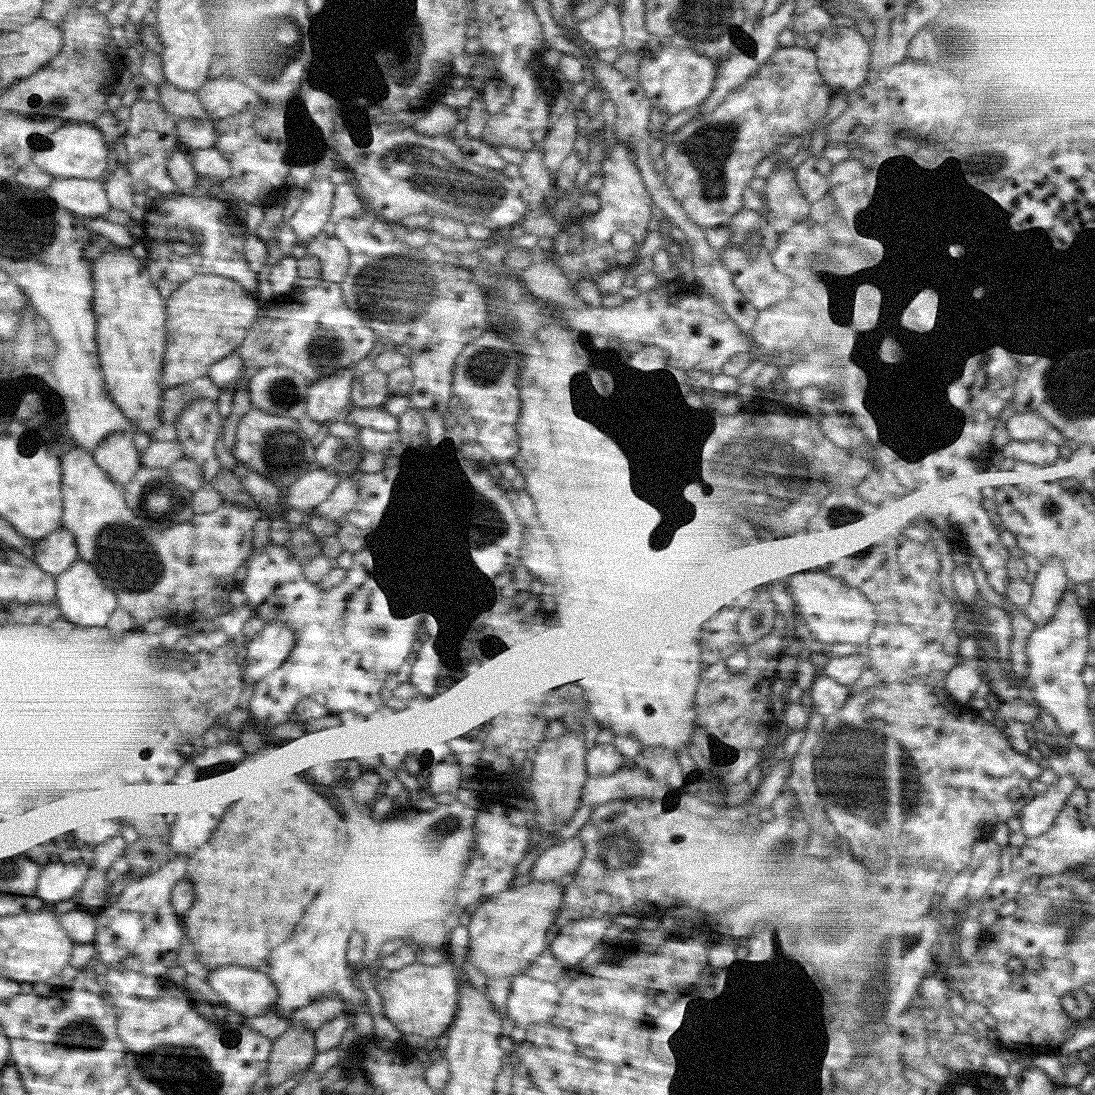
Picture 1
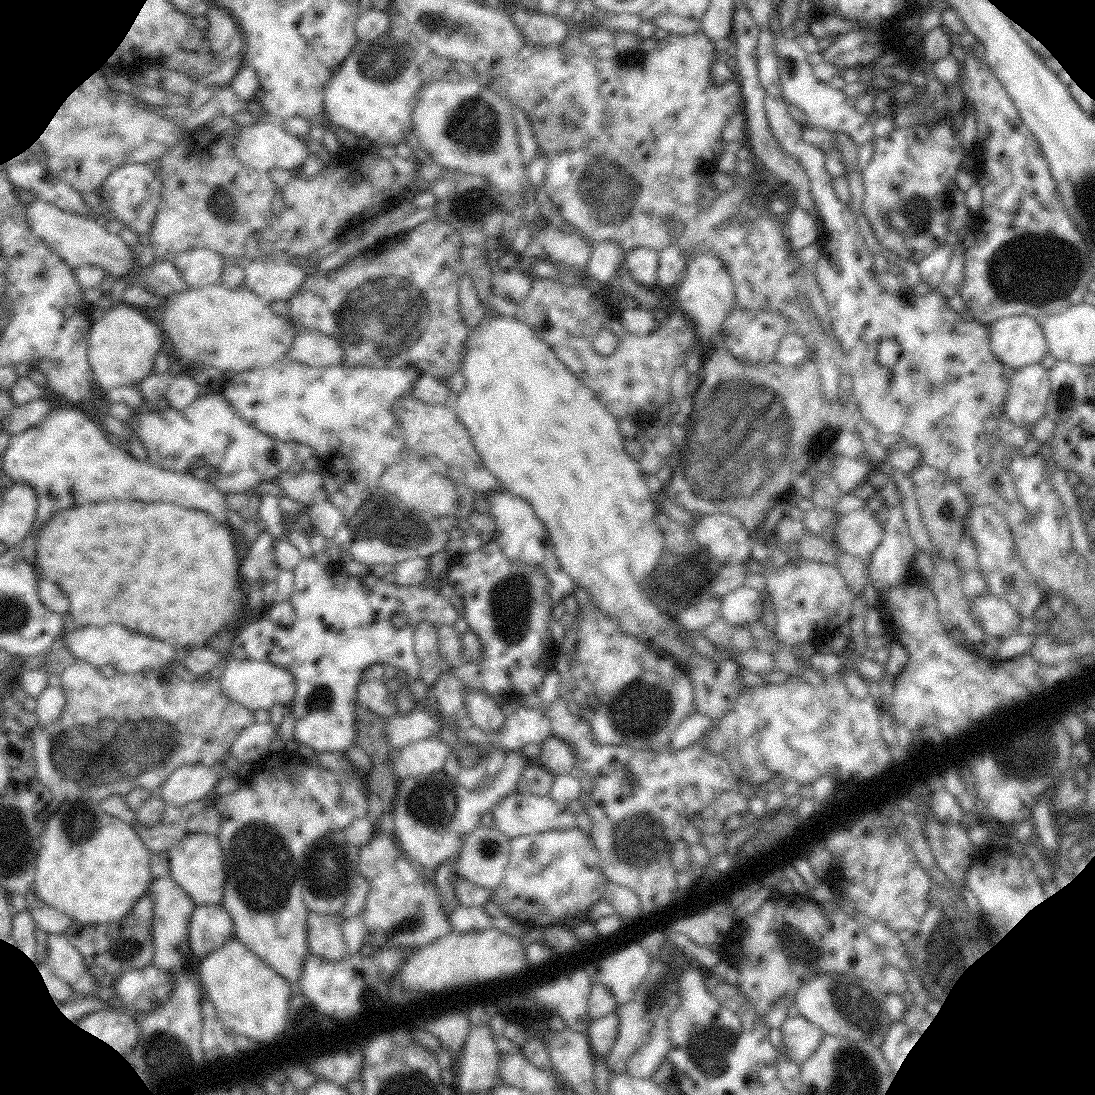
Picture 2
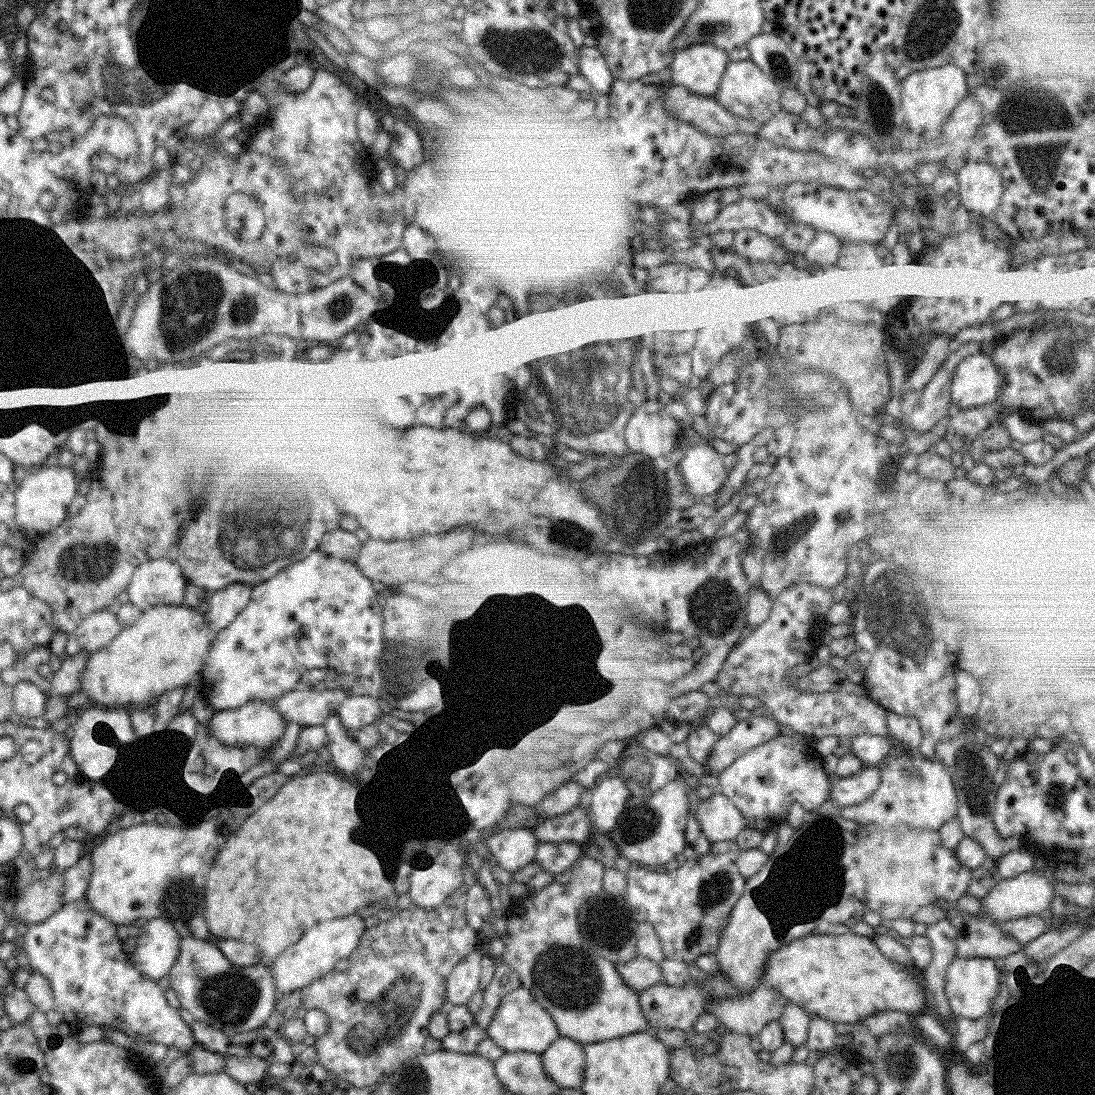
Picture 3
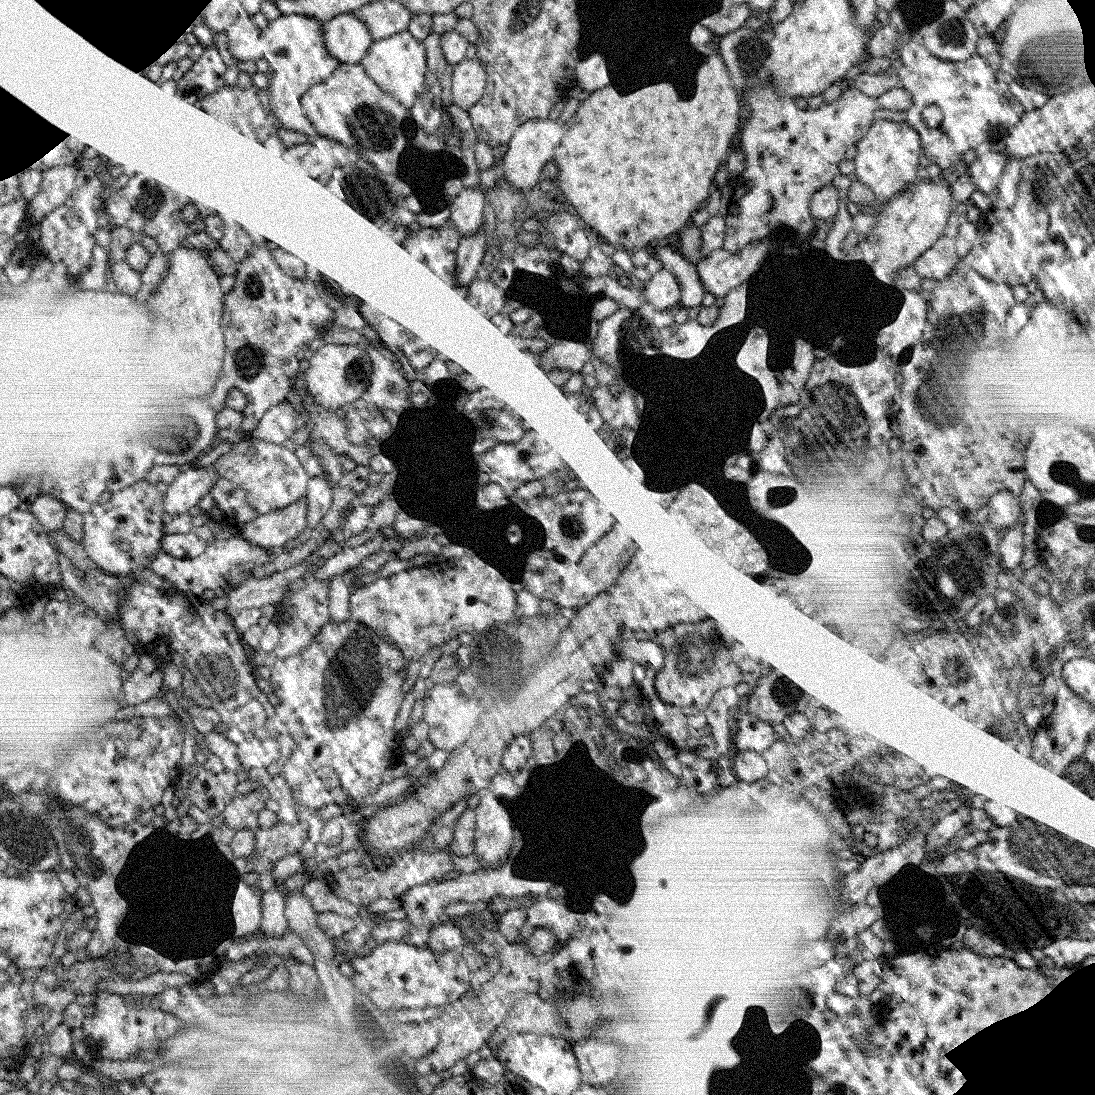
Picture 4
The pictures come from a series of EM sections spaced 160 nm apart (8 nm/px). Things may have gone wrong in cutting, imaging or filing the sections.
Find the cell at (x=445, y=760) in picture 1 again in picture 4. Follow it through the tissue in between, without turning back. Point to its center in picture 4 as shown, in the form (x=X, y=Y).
(x=719, y=270)

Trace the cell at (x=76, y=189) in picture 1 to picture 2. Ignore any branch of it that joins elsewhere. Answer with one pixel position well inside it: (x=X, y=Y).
(x=479, y=1068)

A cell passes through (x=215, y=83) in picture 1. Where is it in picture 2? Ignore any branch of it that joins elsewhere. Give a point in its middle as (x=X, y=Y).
(x=641, y=1065)

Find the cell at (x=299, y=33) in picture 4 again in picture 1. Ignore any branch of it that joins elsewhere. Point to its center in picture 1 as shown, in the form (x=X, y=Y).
(x=23, y=479)

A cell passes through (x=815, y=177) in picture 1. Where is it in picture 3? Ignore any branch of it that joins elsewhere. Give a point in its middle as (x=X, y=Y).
(x=861, y=261)

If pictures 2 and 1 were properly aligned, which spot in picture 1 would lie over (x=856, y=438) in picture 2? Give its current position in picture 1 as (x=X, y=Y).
(x=837, y=397)

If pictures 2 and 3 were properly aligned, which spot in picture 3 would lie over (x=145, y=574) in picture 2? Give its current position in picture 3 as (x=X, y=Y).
(x=289, y=872)

